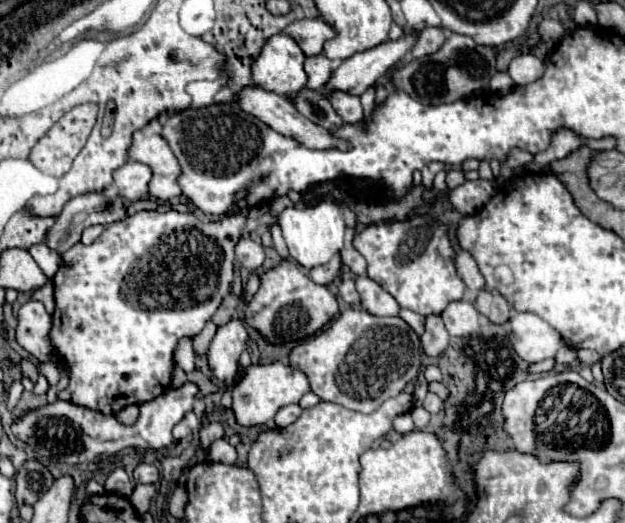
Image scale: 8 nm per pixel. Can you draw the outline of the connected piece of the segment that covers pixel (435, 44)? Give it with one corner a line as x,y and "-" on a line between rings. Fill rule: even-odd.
425,27
419,31
417,41
413,45
413,57
423,57
429,53
435,53
445,43
445,33
439,27

